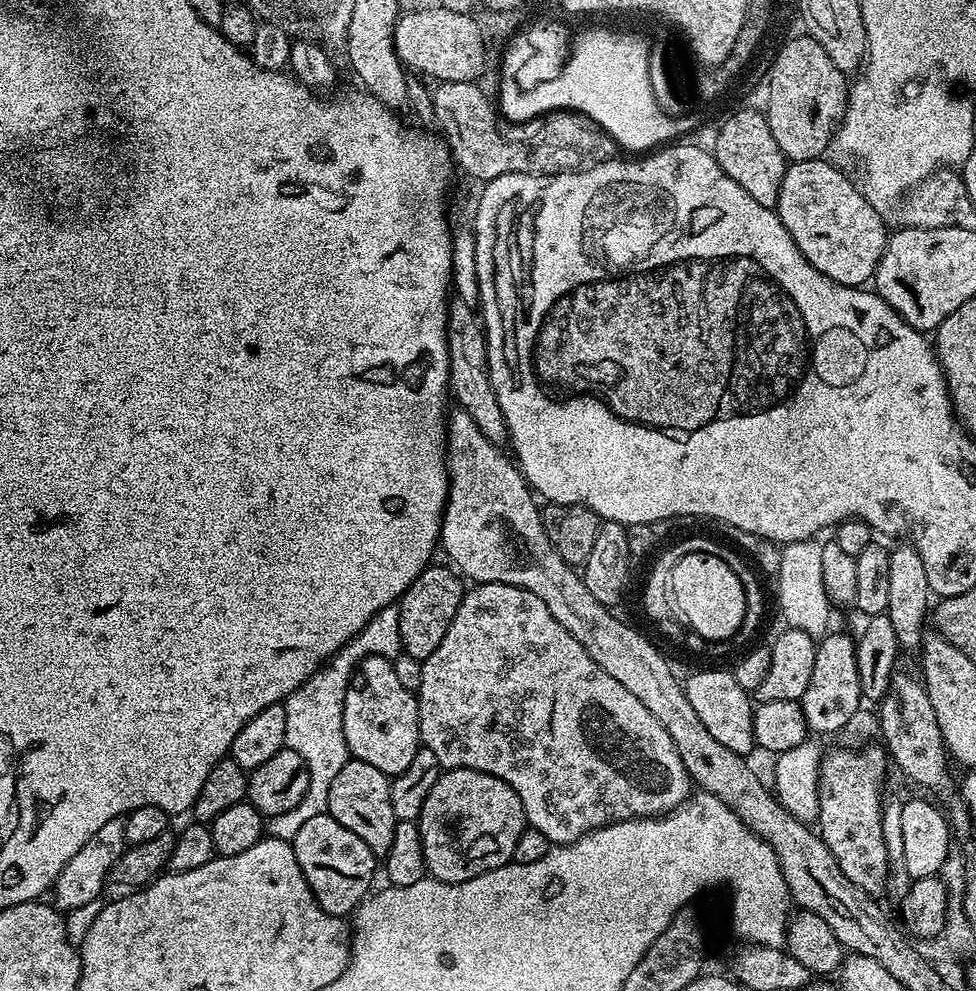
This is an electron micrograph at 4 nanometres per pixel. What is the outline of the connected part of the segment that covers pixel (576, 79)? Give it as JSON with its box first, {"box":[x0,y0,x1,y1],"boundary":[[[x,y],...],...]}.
{"box":[524,30,688,154],"boundary":[[[614,30],[608,40],[596,40],[596,44],[600,44],[600,48],[584,44],[580,52],[574,52],[576,60],[566,62],[564,76],[559,75],[556,83],[548,82],[540,100],[528,100],[528,112],[524,112],[524,117],[531,120],[533,116],[553,110],[582,112],[600,125],[619,147],[621,144],[629,148],[632,154],[644,154],[683,137],[680,135],[688,128],[684,118],[668,115],[655,101],[646,44],[636,36],[623,36],[620,30]]]}

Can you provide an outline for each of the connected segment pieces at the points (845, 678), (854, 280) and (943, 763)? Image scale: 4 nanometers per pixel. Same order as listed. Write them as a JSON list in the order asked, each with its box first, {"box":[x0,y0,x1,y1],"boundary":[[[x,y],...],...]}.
[{"box":[800,631,863,733],"boundary":[[[829,631],[827,636],[819,637],[810,686],[806,686],[806,694],[802,694],[800,699],[809,729],[813,733],[840,732],[843,728],[845,731],[851,725],[854,714],[861,711],[863,700],[855,639],[844,632]]]},{"box":[774,158,890,286],"boundary":[[[821,158],[789,163],[774,211],[814,270],[836,284],[864,286],[875,277],[890,232],[884,229],[885,217],[866,202],[853,177],[826,161]]]},{"box":[878,670,950,788],"boundary":[[[898,670],[895,675],[892,676],[888,692],[878,704],[878,719],[880,722],[880,736],[885,740],[885,742],[883,741],[885,749],[890,757],[891,763],[895,765],[895,767],[897,764],[897,766],[900,767],[914,783],[921,784],[924,788],[944,788],[947,786],[948,764],[950,765],[950,757],[947,748],[944,747],[944,739],[942,738],[941,730],[938,727],[938,718],[936,713],[934,713],[934,706],[931,705],[929,694],[924,688],[923,681],[919,677],[914,678],[912,675],[904,673],[904,670]]]}]

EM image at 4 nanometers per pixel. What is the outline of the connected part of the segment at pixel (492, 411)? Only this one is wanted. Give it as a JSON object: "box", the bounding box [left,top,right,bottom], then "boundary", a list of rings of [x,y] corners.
{"box":[446,299,509,446],"boundary":[[[453,299],[448,305],[448,325],[446,326],[446,346],[448,347],[448,387],[459,407],[474,418],[478,430],[497,446],[509,443],[506,418],[488,373],[488,343],[484,340],[484,322],[466,303]]]}

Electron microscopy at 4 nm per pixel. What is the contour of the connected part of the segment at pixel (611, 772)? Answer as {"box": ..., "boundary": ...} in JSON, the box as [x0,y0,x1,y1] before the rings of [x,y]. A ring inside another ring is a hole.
{"box":[418,584,694,846],"boundary":[[[476,584],[465,591],[462,606],[458,606],[458,614],[454,614],[450,630],[446,630],[446,638],[442,638],[442,642],[438,642],[438,650],[434,650],[434,654],[422,662],[418,701],[420,744],[434,750],[434,758],[438,758],[441,769],[469,768],[506,782],[522,802],[527,827],[546,834],[552,846],[572,844],[587,832],[604,828],[607,824],[617,824],[619,820],[659,818],[683,804],[694,788],[670,734],[662,724],[621,682],[606,674],[606,670],[602,670],[602,666],[598,666],[598,662],[586,654],[582,642],[578,642],[578,638],[574,638],[574,634],[570,634],[570,630],[566,630],[566,626],[562,626],[562,622],[558,622],[550,610],[546,610],[546,602],[542,602],[538,594],[525,588],[509,584]]]}

